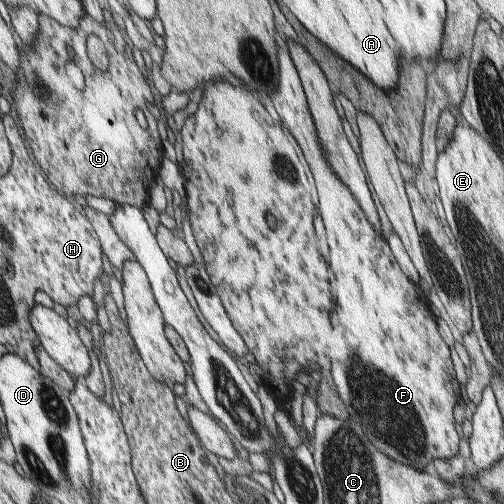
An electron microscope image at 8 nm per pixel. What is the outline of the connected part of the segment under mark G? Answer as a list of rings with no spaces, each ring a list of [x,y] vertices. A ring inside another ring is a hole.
[[[43,14],[38,15],[38,30],[31,44],[19,44],[19,68],[12,76],[14,88],[9,90],[11,94],[17,118],[20,120],[21,132],[24,132],[26,143],[29,144],[29,150],[40,164],[41,172],[47,177],[49,184],[53,184],[53,188],[57,192],[65,193],[65,196],[80,193],[85,196],[107,197],[115,205],[128,204],[133,208],[145,208],[145,204],[149,202],[149,184],[157,182],[159,177],[159,164],[161,158],[165,158],[165,140],[161,140],[161,128],[157,128],[157,100],[158,94],[155,94],[154,87],[151,86],[150,78],[145,76],[145,68],[141,68],[141,64],[137,64],[137,60],[133,60],[133,46],[127,40],[125,31],[118,26],[108,26],[104,22],[95,22],[88,14],[80,16],[77,28],[67,28],[64,24],[57,24],[56,20],[49,18]]]

